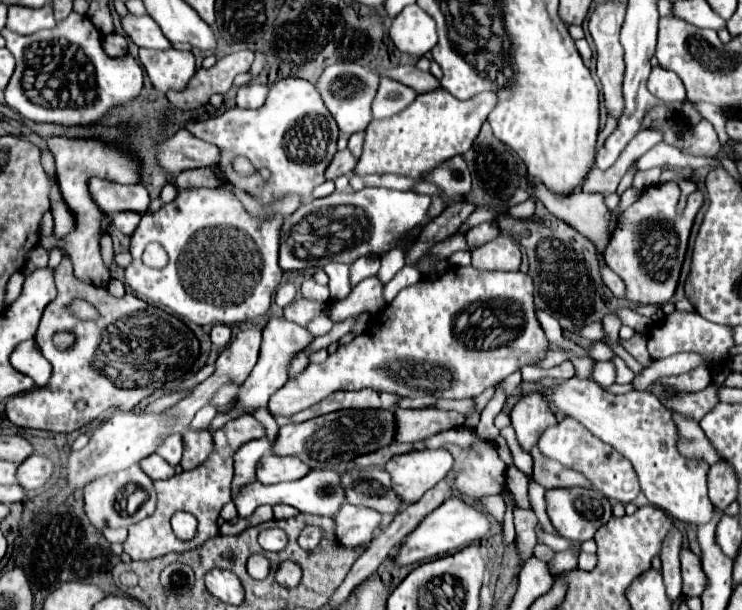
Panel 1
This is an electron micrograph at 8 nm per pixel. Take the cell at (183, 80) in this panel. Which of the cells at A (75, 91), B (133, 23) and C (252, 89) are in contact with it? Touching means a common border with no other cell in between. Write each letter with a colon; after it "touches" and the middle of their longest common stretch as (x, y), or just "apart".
A: touches (141, 66)
B: touches (156, 49)
C: apart

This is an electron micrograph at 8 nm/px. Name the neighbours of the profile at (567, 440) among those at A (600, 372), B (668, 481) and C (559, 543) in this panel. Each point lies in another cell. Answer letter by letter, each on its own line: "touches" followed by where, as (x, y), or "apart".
A: apart
B: touches (610, 446)
C: apart

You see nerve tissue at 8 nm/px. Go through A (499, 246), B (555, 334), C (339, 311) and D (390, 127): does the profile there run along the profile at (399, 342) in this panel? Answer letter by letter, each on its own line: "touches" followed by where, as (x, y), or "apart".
A: touches (493, 270)
B: touches (540, 325)
C: touches (380, 310)
D: apart

